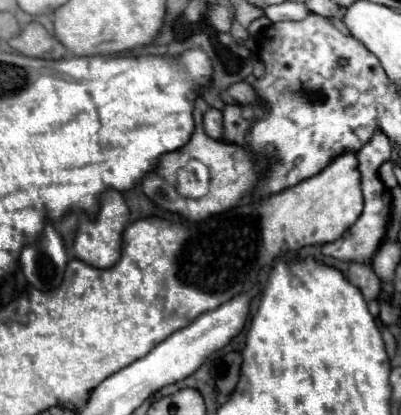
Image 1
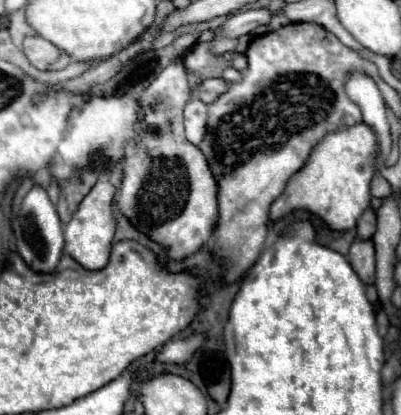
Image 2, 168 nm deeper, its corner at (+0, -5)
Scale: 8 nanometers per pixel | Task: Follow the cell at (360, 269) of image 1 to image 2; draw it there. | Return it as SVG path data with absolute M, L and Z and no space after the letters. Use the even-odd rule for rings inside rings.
M366 240L366 242L354 242L350 246L350 254L348 254L348 260L350 260L350 266L354 268L354 272L358 274L358 278L368 286L368 284L374 284L374 246L372 246L372 240Z

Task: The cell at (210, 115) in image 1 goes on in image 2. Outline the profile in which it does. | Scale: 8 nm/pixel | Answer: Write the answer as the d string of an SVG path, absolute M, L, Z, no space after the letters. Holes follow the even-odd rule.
M190 100L184 108L184 128L186 138L192 144L200 144L202 136L206 136L206 104L202 100Z

